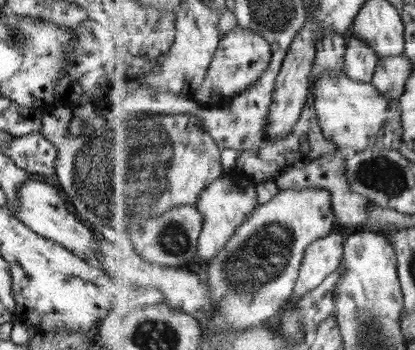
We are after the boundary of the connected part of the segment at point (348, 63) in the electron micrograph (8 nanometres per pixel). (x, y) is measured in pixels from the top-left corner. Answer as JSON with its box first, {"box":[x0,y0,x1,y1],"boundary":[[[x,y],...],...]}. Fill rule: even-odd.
{"box":[345,35,380,83],"boundary":[[[350,35],[347,38],[348,47],[345,55],[345,73],[359,82],[371,83],[375,70],[378,70],[380,59],[377,51],[369,47],[359,36]]]}

